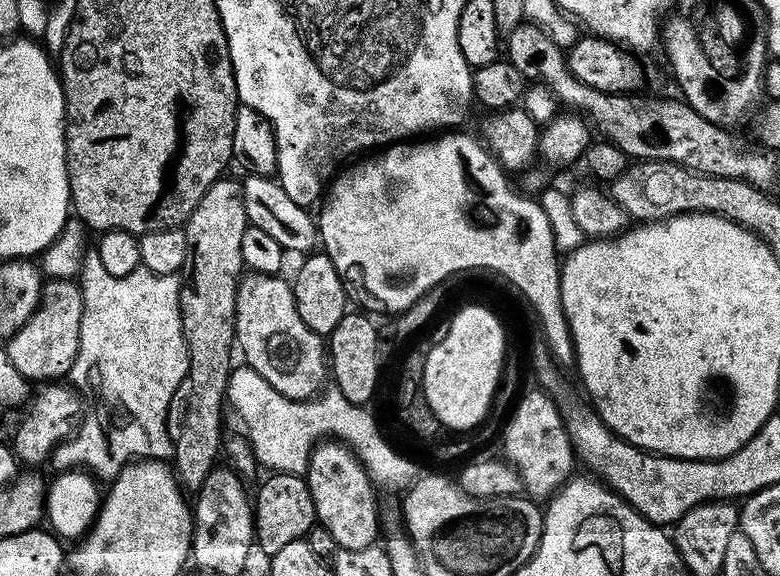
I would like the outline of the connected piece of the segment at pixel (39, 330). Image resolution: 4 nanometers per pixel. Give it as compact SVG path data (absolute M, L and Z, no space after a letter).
M49 279L42 290L38 310L18 334L6 341L9 362L28 382L56 382L67 377L78 355L83 312L82 290L75 279Z

